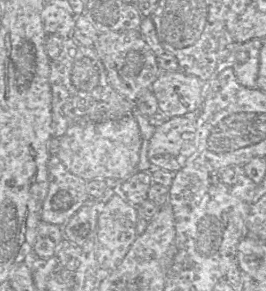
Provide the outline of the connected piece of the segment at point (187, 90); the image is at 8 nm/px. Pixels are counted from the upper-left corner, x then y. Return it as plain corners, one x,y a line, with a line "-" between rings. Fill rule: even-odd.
181,70
160,71
151,90
168,118
195,115
202,106
202,80

